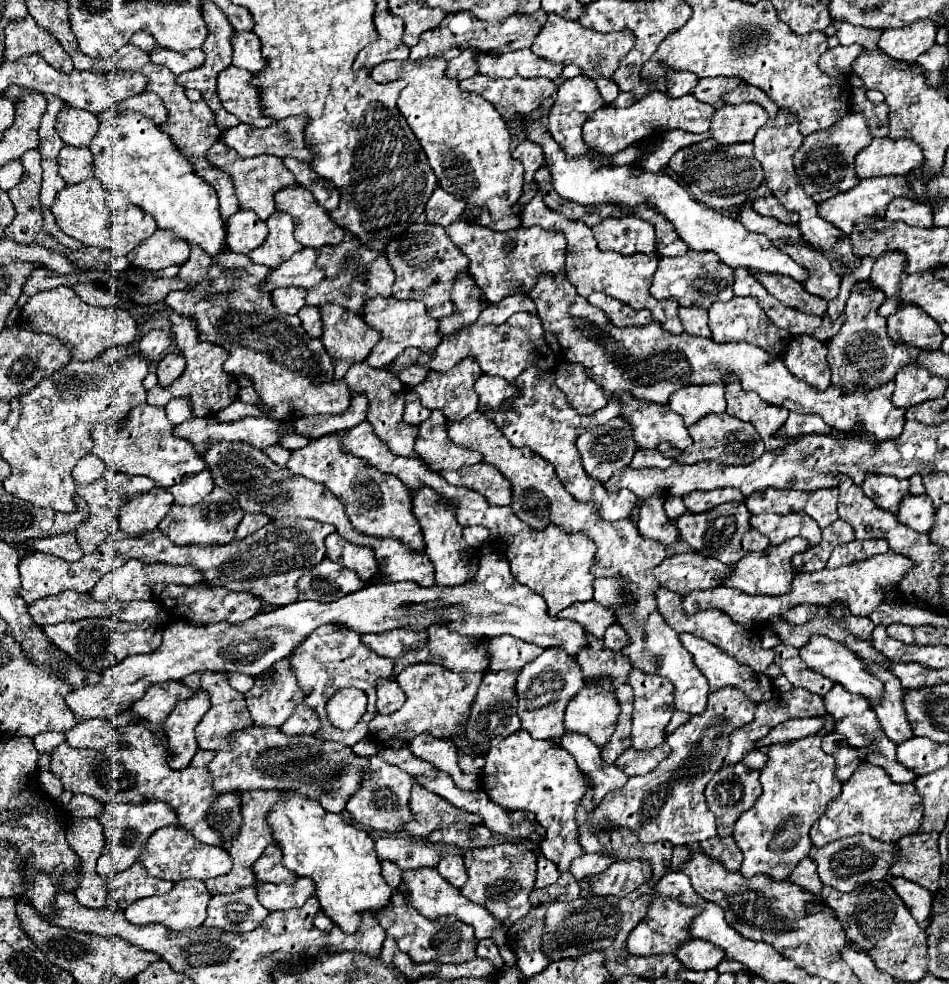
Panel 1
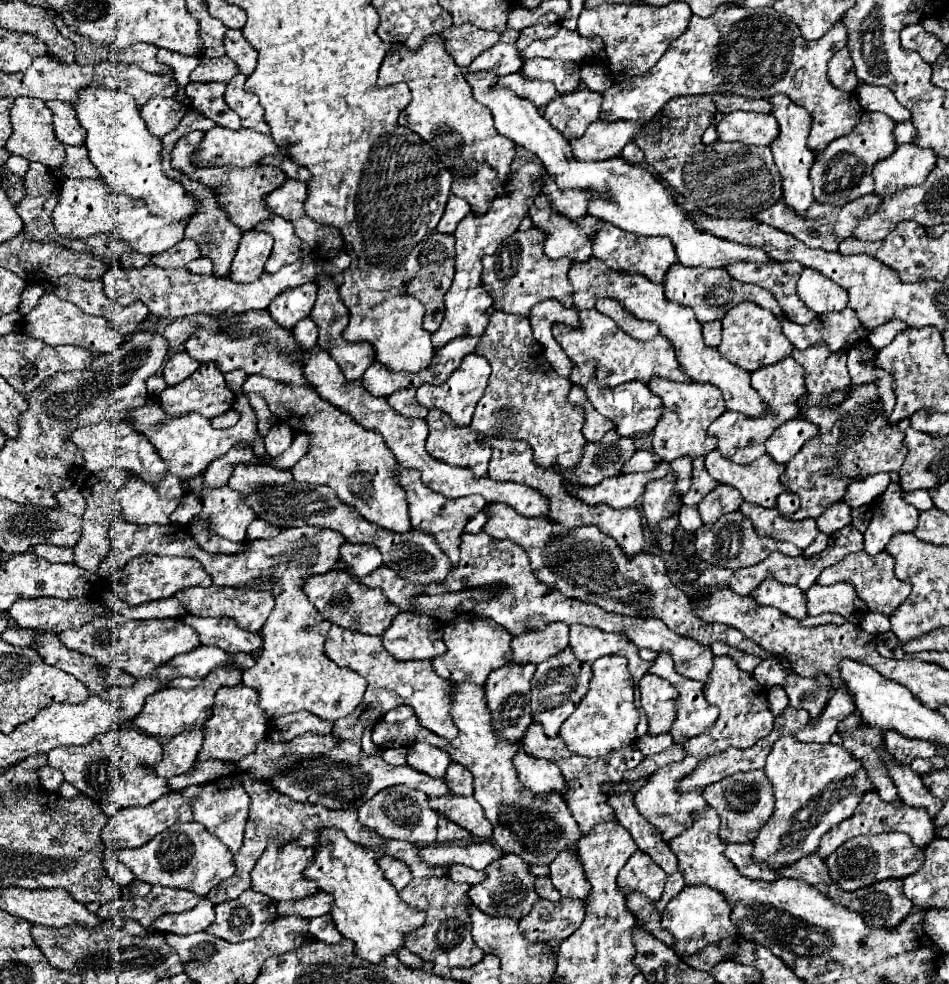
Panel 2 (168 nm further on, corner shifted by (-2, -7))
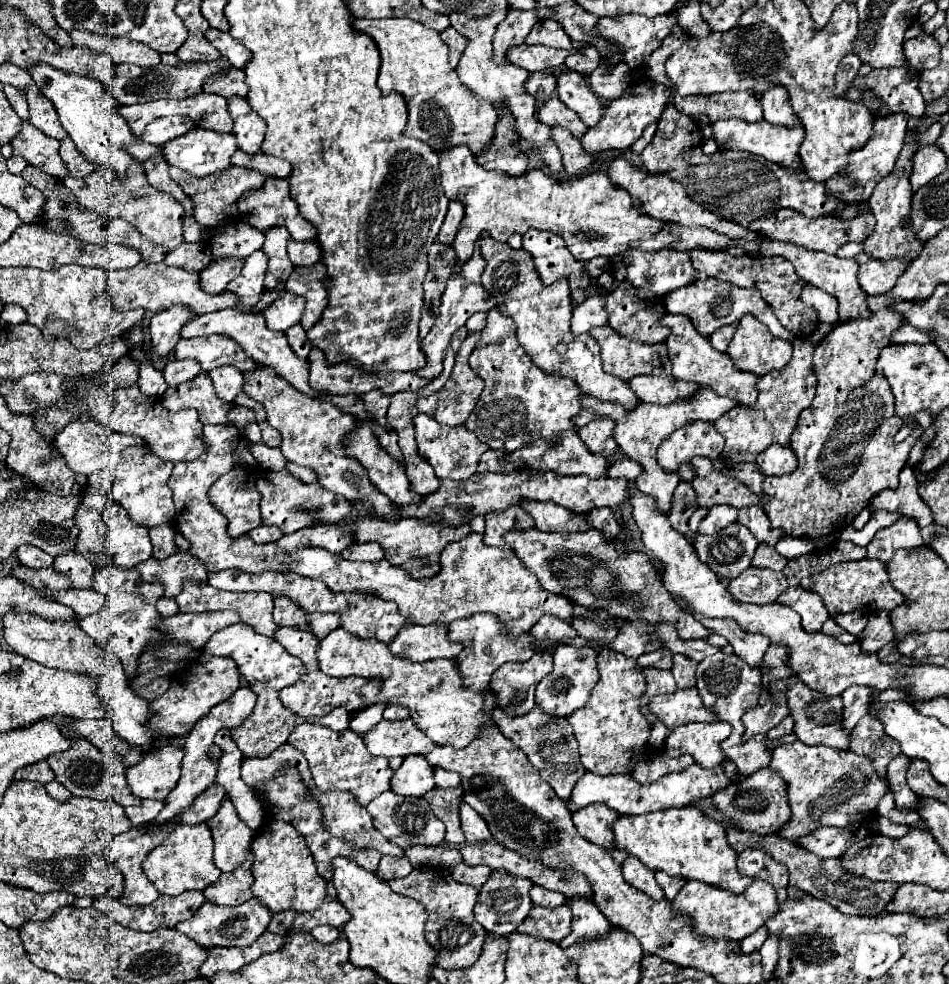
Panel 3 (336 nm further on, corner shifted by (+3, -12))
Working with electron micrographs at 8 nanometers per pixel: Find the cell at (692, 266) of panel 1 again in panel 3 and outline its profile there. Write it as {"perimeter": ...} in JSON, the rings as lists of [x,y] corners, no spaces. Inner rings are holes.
{"perimeter":[[[701,277],[695,281],[695,285],[687,285],[683,289],[677,289],[673,293],[669,293],[665,297],[665,305],[667,305],[667,311],[669,313],[677,313],[677,315],[685,315],[691,319],[691,323],[695,325],[695,329],[703,335],[703,337],[711,337],[711,333],[715,333],[715,329],[723,327],[723,325],[731,325],[735,321],[739,321],[743,315],[751,313],[755,315],[761,323],[765,323],[771,331],[771,335],[779,337],[779,339],[785,339],[785,341],[793,341],[795,335],[785,329],[779,319],[775,317],[771,305],[761,297],[761,293],[757,289],[741,289],[741,287],[735,287],[731,283],[723,283],[719,279],[711,279],[711,277]]]}

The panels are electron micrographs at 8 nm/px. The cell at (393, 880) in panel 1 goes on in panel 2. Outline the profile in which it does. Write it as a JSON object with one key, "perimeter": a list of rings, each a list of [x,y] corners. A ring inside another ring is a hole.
{"perimeter":[[[382,856],[382,858],[378,858],[378,866],[384,870],[384,876],[394,884],[394,888],[398,892],[412,880],[410,868],[402,860],[396,860],[396,858],[390,858],[390,856]]]}

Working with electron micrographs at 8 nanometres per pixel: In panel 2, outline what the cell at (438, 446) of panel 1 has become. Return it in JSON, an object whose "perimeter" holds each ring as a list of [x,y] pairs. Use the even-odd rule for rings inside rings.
{"perimeter":[[[440,410],[426,416],[430,434],[426,452],[450,466],[470,468],[476,476],[486,476],[492,450],[478,444],[478,434],[472,428],[460,428],[452,418]]]}

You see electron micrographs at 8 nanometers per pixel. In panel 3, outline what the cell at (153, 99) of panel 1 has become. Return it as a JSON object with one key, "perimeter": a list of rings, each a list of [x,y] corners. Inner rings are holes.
{"perimeter":[[[185,115],[161,117],[161,119],[155,119],[153,123],[147,125],[145,133],[141,135],[141,141],[153,143],[153,145],[161,145],[163,141],[179,137],[179,135],[187,133],[193,127],[195,127],[195,123],[189,117],[185,117]]]}

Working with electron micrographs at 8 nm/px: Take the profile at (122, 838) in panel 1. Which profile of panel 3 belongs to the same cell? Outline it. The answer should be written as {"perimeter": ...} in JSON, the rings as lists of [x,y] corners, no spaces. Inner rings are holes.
{"perimeter":[[[213,783],[205,793],[201,793],[195,803],[191,805],[191,809],[187,809],[181,817],[179,817],[179,823],[201,823],[201,821],[209,821],[217,811],[219,811],[219,805],[223,803],[225,799],[225,789],[219,785],[219,783]]]}

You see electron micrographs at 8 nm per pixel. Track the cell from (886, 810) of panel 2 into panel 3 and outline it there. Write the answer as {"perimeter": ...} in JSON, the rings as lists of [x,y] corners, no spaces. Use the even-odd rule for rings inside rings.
{"perimeter":[[[851,825],[851,827],[823,827],[815,829],[815,833],[799,837],[797,845],[823,857],[841,857],[849,849],[849,829],[855,833],[855,829],[861,825]]]}

